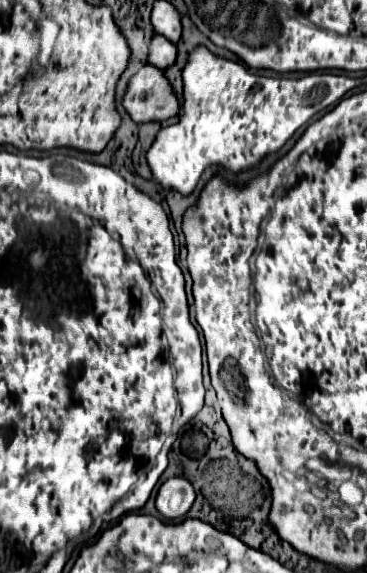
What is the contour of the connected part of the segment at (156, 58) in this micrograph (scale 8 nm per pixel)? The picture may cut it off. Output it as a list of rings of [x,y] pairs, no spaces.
[[[156,35],[152,39],[152,45],[150,45],[150,55],[148,55],[148,61],[158,67],[158,69],[168,69],[176,63],[176,55],[178,55],[178,49],[174,43],[170,43],[166,37],[162,35]]]

